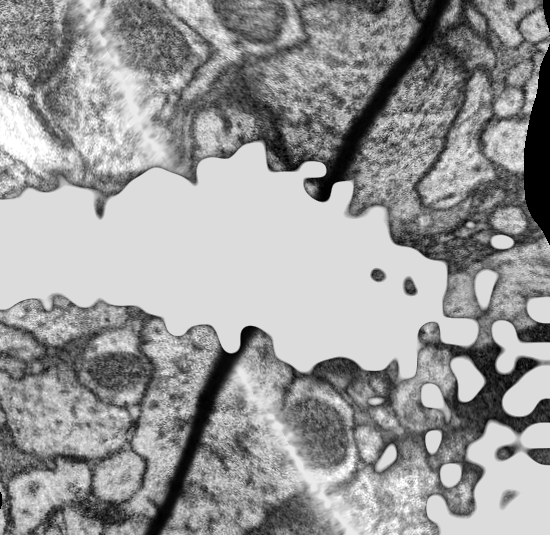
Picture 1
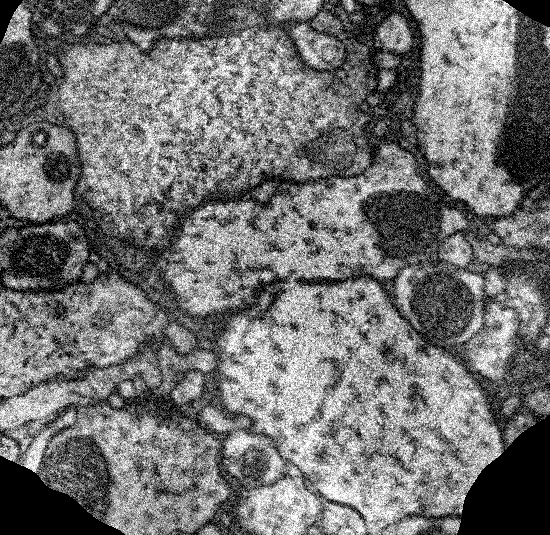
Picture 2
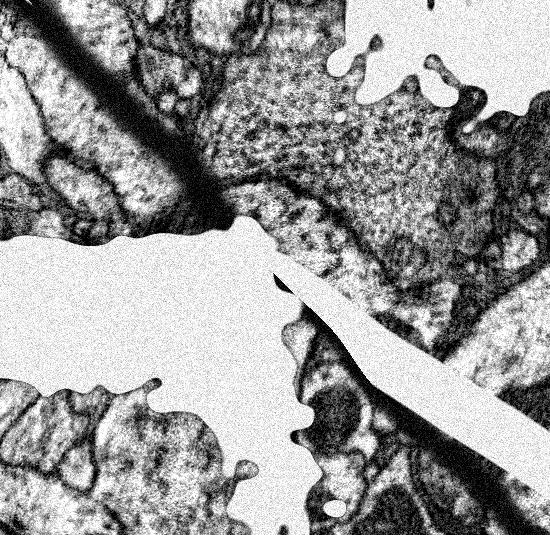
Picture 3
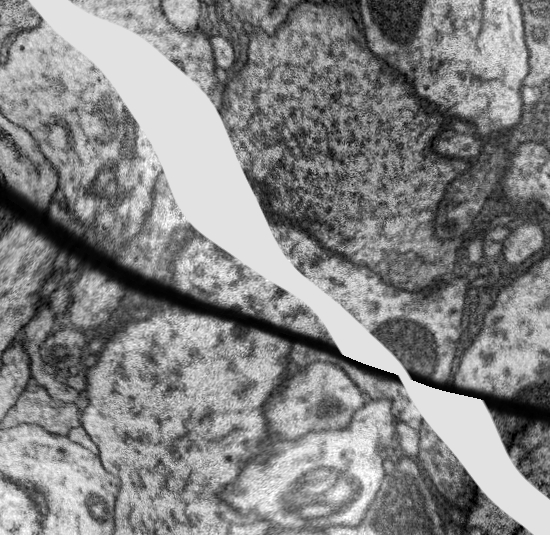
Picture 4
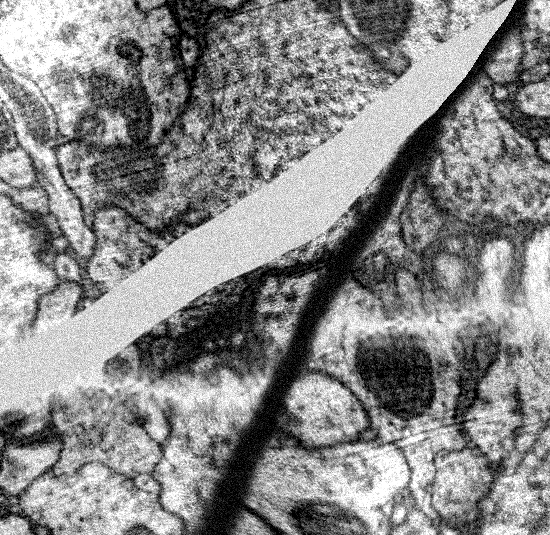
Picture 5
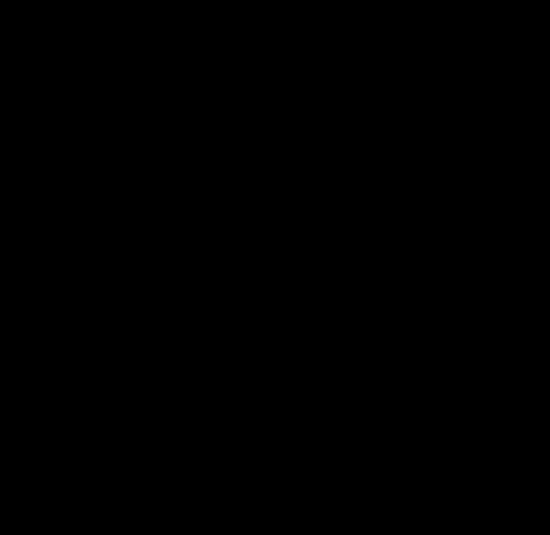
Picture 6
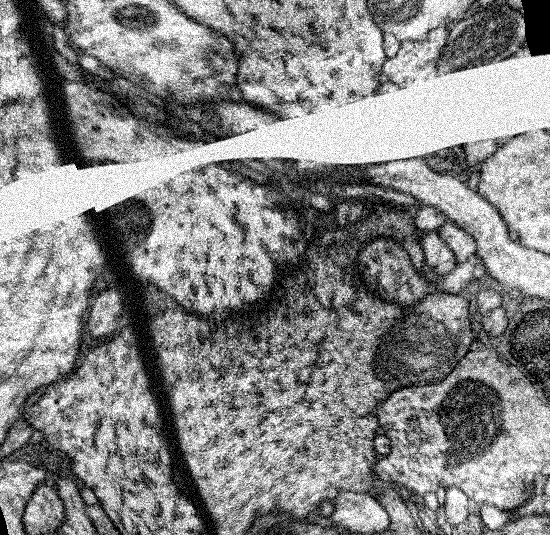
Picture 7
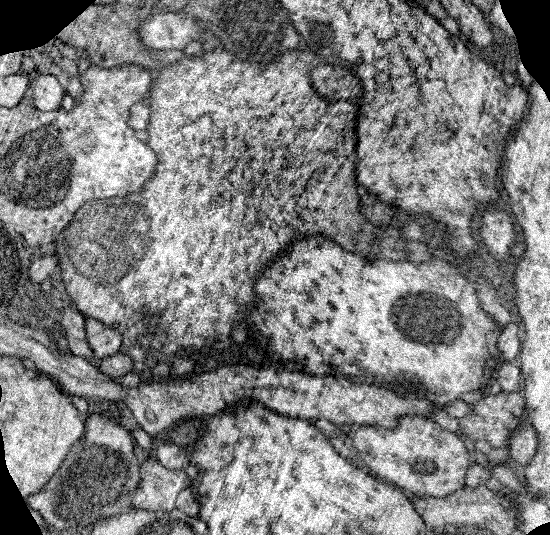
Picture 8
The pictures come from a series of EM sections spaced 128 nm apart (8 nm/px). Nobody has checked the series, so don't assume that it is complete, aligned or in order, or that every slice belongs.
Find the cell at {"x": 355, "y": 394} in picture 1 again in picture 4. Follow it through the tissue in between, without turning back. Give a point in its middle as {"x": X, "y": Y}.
{"x": 356, "y": 451}

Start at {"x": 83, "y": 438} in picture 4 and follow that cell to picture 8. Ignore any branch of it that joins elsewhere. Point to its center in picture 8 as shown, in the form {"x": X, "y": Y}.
{"x": 188, "y": 502}

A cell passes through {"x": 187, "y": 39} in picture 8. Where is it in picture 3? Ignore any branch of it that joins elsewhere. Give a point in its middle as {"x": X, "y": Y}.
{"x": 229, "y": 17}

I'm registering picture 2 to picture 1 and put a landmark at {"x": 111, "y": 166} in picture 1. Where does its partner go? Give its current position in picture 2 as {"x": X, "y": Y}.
{"x": 77, "y": 356}

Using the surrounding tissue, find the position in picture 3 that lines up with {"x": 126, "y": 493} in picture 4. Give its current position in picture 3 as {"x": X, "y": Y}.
{"x": 137, "y": 512}

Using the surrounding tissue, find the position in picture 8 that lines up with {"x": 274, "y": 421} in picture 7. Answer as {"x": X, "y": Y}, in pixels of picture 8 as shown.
{"x": 247, "y": 145}

